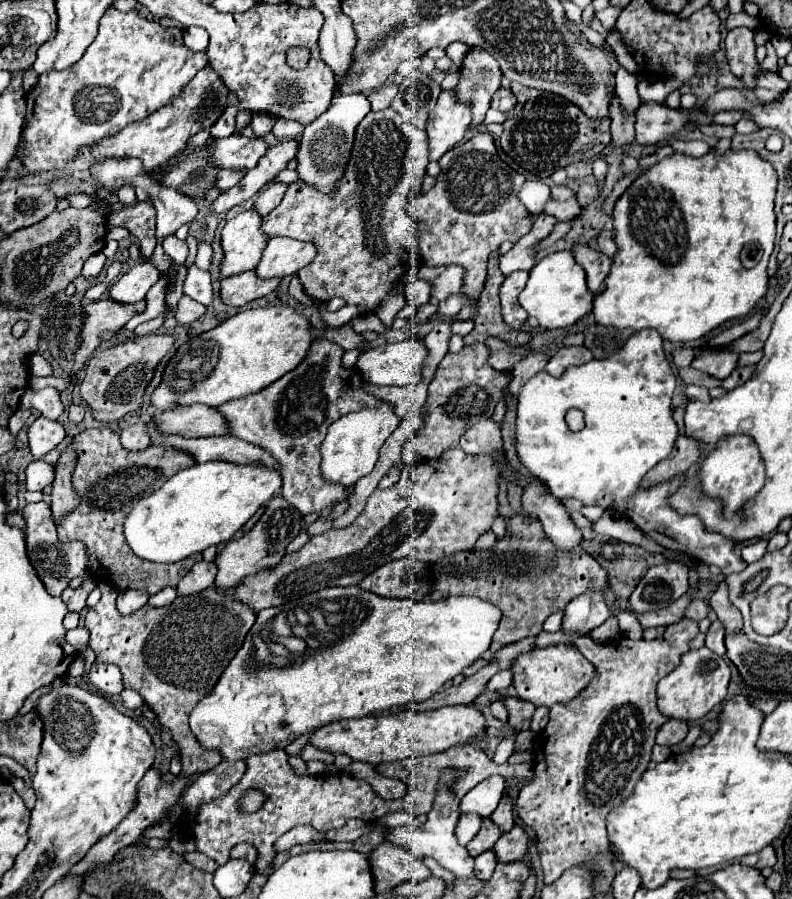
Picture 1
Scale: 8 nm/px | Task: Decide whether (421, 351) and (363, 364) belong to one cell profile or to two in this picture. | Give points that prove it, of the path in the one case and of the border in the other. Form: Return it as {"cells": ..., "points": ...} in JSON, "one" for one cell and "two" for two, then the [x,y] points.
{"cells":"one","points":[[398,355]]}

